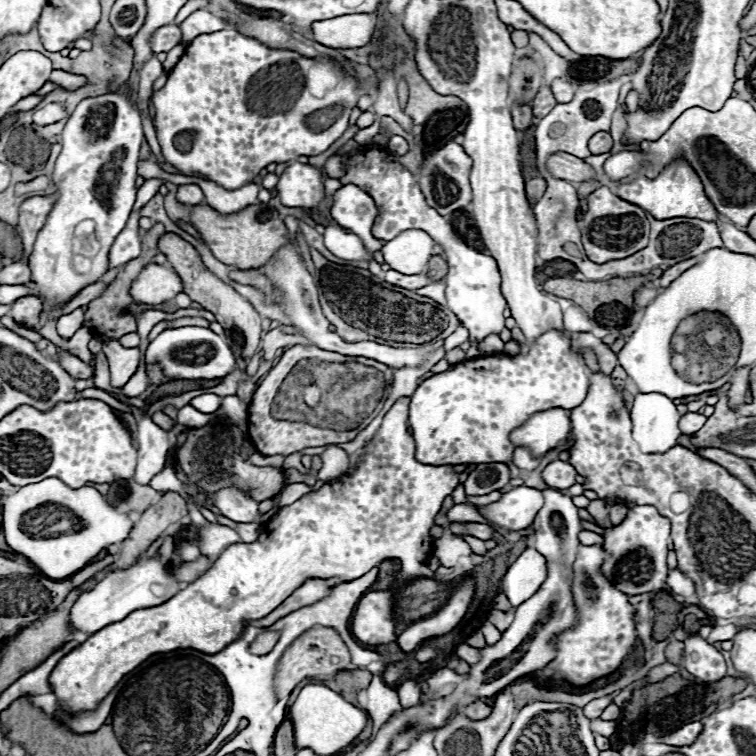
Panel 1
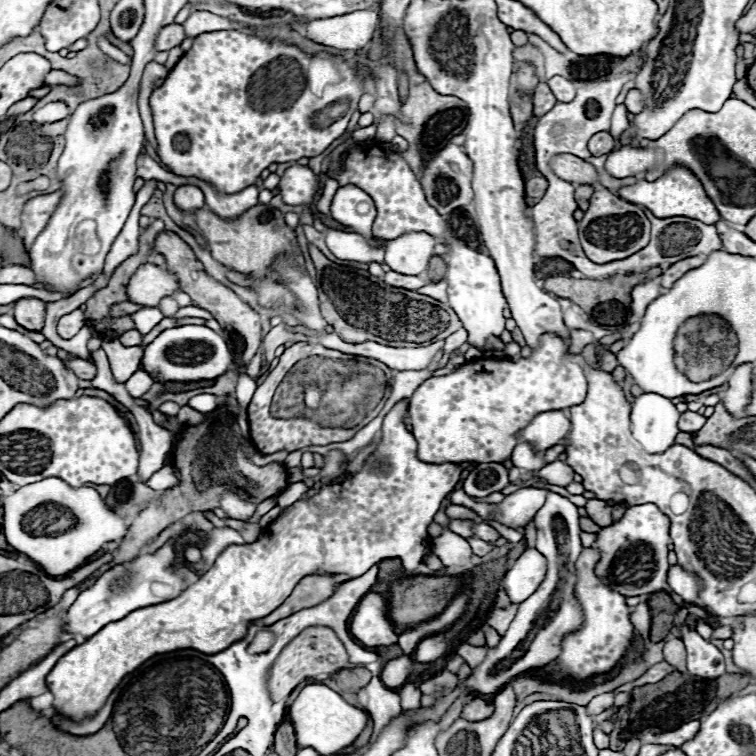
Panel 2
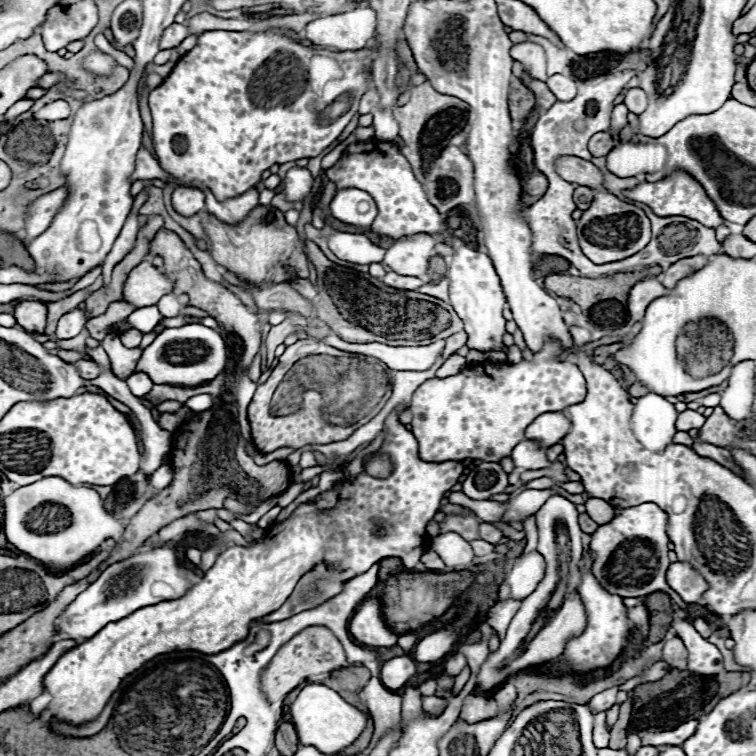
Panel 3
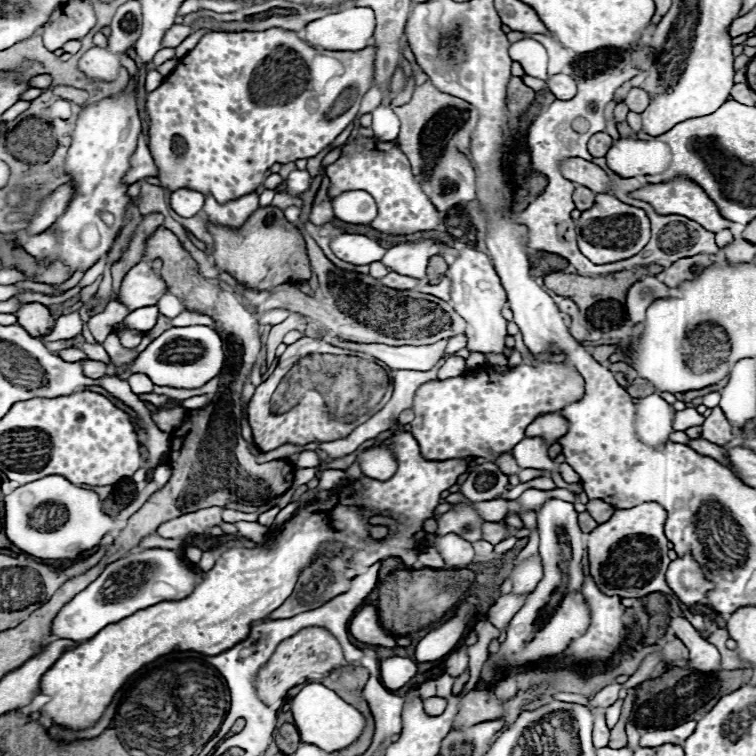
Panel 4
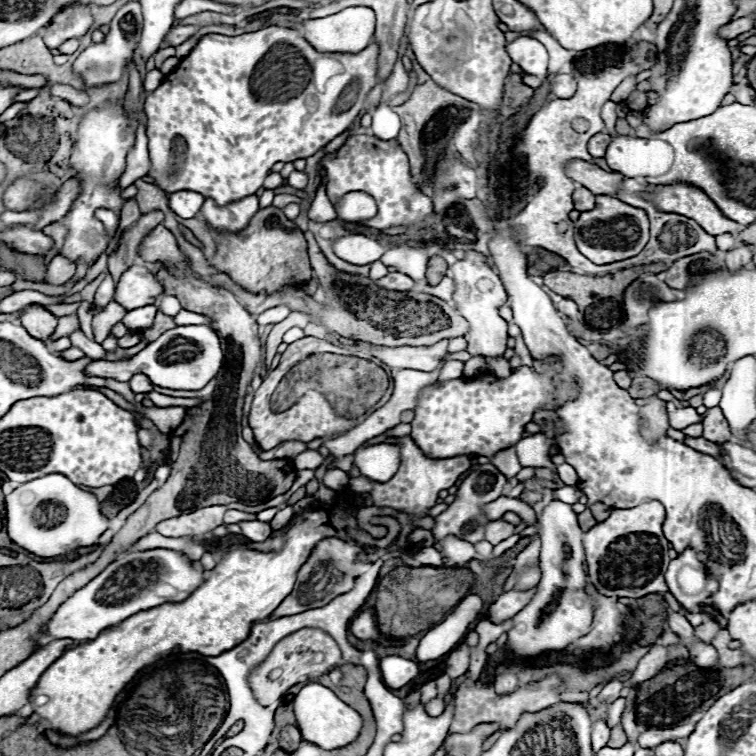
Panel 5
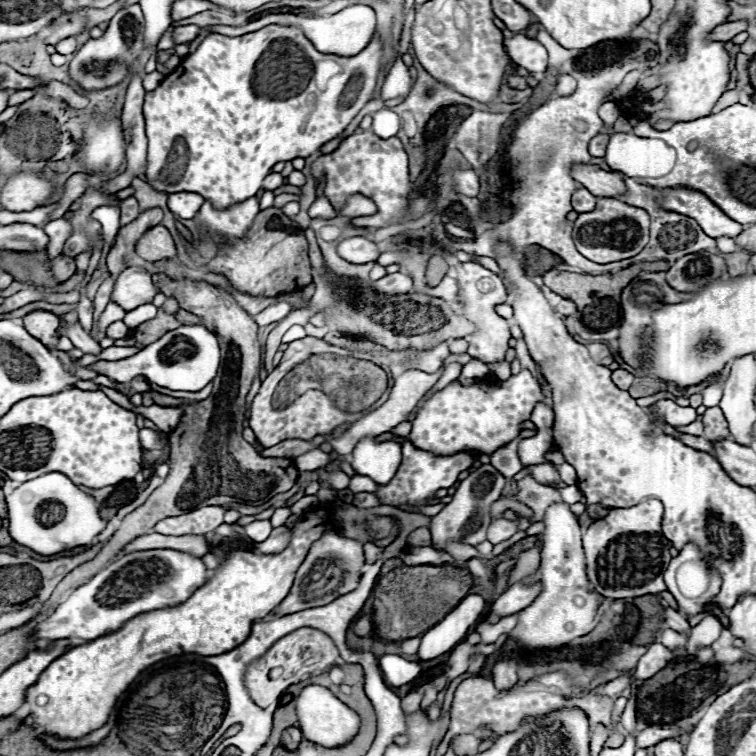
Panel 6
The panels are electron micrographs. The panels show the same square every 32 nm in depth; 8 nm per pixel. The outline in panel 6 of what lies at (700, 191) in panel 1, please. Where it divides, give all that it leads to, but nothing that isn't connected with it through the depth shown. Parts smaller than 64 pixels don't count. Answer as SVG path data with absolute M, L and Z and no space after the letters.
M666 188L662 192L664 192L662 206L666 210L694 218L702 226L702 230L712 238L722 238L722 236L736 238L747 228L746 225L724 216L724 212L720 212L720 208L716 208L712 200L708 200L702 192L688 188Z

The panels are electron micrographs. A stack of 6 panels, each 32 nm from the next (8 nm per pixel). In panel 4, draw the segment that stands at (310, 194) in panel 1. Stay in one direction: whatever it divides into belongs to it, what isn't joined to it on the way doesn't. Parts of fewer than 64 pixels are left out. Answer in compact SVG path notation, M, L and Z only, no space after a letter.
M292 170L286 178L286 188L290 196L300 196L310 186L310 174L306 170Z

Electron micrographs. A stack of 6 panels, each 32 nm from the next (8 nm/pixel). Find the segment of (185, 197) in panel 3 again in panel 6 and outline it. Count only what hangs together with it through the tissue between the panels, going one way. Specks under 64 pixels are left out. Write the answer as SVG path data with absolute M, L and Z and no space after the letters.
M176 192L168 196L168 208L178 218L194 218L194 214L200 210L204 198L194 192Z

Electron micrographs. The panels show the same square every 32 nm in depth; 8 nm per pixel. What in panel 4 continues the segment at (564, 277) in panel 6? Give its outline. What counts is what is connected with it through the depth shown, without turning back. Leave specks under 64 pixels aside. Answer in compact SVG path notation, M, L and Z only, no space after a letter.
M640 268L622 270L610 276L578 276L566 272L550 272L544 276L544 286L554 290L558 296L572 298L580 310L590 308L598 300L620 300L624 302L626 290L640 278Z

